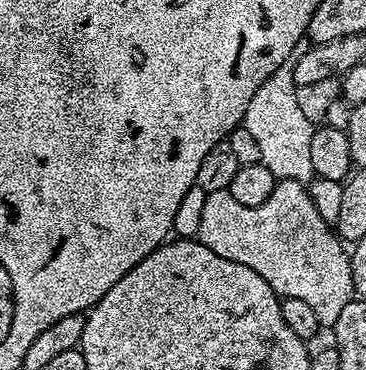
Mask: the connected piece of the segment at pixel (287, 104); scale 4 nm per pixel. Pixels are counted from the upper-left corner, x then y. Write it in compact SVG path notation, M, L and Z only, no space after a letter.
M303 37L295 42L293 53L257 88L256 94L250 99L246 116L242 125L256 139L261 151L261 164L268 166L277 180L301 181L310 183L315 171L310 160L310 143L315 126L299 109L296 100L296 90L293 70L299 59L312 48L312 41Z

